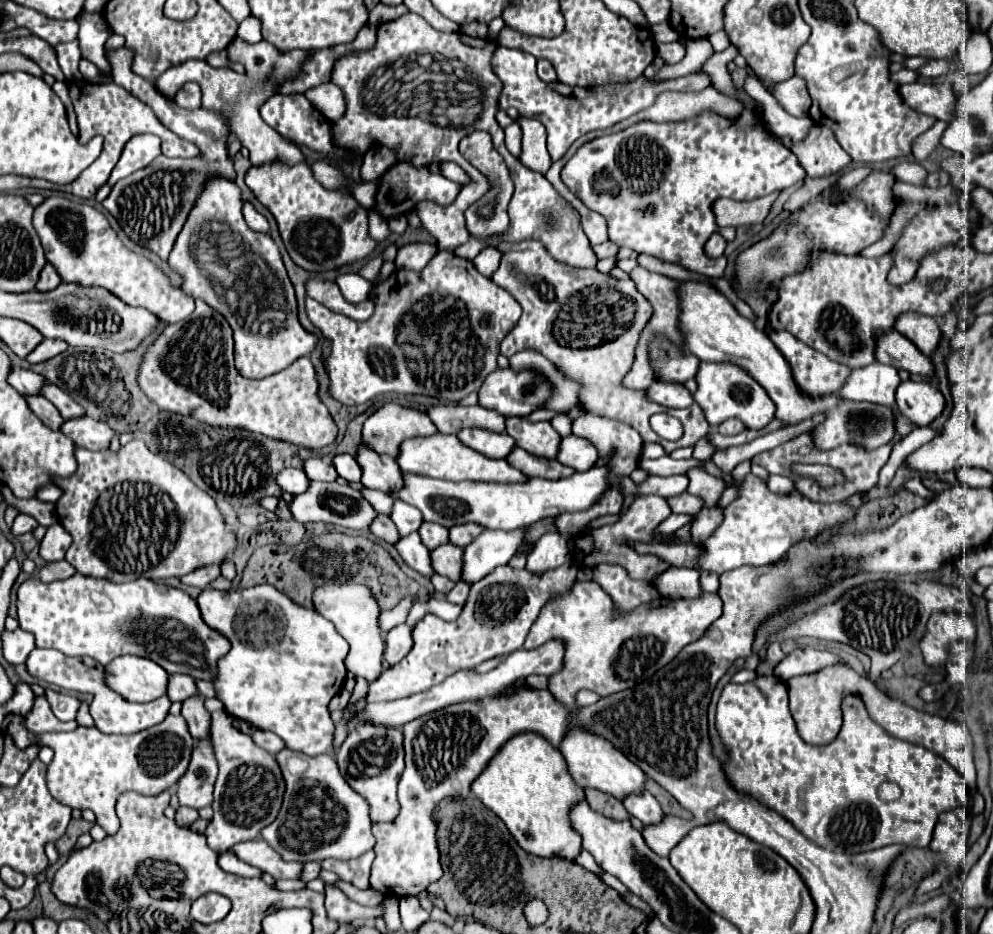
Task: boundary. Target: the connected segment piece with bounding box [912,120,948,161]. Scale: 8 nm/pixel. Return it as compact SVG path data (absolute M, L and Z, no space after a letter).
M937 120L935 124L925 133L916 138L916 143L912 143L912 155L916 161L924 161L934 147L940 145L940 139L948 124Z

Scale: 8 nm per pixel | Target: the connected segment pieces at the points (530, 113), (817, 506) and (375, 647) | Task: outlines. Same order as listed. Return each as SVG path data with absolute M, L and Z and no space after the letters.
M498 47L492 57L492 67L500 81L504 83L504 89L500 93L500 109L506 111L508 107L514 107L522 117L538 119L548 131L548 153L552 161L558 161L578 137L594 129L608 129L618 121L650 107L660 91L702 91L704 87L710 85L710 77L698 71L664 83L652 83L646 77L640 77L626 85L592 87L586 89L584 95L562 95L560 89L556 89L552 83L544 83L542 79L538 79L536 59L524 51Z
M750 473L738 485L738 497L724 509L724 519L722 519L720 527L716 527L716 531L708 537L708 543L704 543L704 547L700 547L698 567L704 569L704 571L712 571L716 575L722 575L724 571L732 571L732 569L744 567L744 565L762 567L762 565L768 565L768 563L776 563L796 543L800 543L804 539L814 539L824 529L854 519L854 513L856 513L856 509L852 505L848 505L848 503L814 503L806 495L802 495L800 491L782 493L782 495L772 493L762 479L756 479Z
M335 577L331 579L322 587L316 587L314 589L314 595L312 595L312 603L314 603L314 609L330 619L338 633L348 641L350 645L350 651L344 659L344 665L350 673L354 673L356 677L364 677L368 679L370 683L376 681L384 669L382 665L382 653L384 653L384 641L382 641L382 635L380 635L380 625L378 625L378 617L380 617L380 607L378 607L378 601L374 597L374 593L366 587L366 585L351 583L344 577Z

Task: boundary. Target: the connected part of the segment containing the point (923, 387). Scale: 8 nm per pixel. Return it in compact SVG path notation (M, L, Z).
M902 381L895 393L899 413L918 427L937 419L945 408L945 400L936 385L930 381Z

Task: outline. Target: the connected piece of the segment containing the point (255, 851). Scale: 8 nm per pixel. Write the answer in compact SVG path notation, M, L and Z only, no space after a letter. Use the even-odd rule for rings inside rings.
M260 837L236 843L230 849L240 861L258 867L264 873L270 873L274 879L296 879L302 871L302 863L288 863L280 859L280 855L272 851L272 847Z

